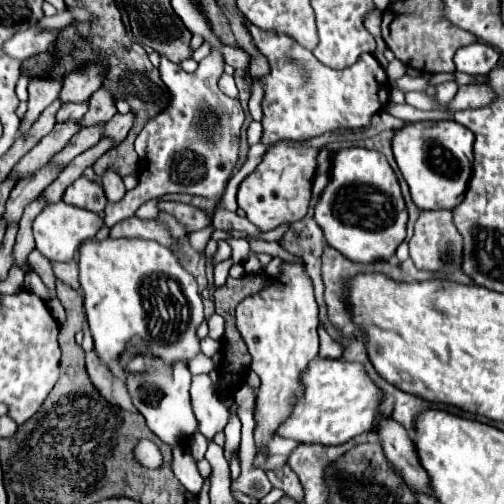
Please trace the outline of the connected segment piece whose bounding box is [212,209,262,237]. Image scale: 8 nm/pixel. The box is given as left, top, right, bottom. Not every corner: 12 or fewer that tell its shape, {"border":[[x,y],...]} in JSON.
{"border":[[218,209],[212,225],[220,231],[244,231],[260,235],[258,227],[236,213]]}

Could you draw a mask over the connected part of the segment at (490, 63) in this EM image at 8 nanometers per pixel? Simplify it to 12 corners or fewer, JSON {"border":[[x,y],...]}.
{"border":[[478,41],[458,49],[456,71],[488,75],[498,65],[494,47]]}

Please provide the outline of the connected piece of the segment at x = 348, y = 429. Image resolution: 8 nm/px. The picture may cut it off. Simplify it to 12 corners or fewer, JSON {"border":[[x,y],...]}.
{"border":[[316,357],[278,429],[342,445],[372,431],[384,395],[362,363]]}

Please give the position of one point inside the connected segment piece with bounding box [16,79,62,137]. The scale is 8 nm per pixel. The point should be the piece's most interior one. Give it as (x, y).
(42, 92)

